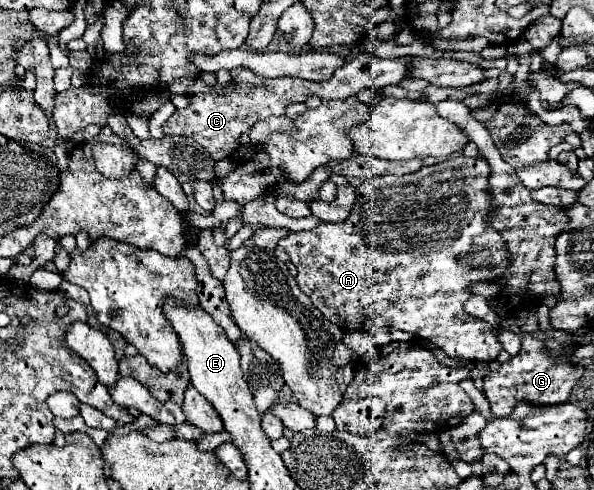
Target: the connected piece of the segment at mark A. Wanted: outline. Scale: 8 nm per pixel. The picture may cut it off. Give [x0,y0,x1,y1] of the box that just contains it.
[277,153,507,361]

